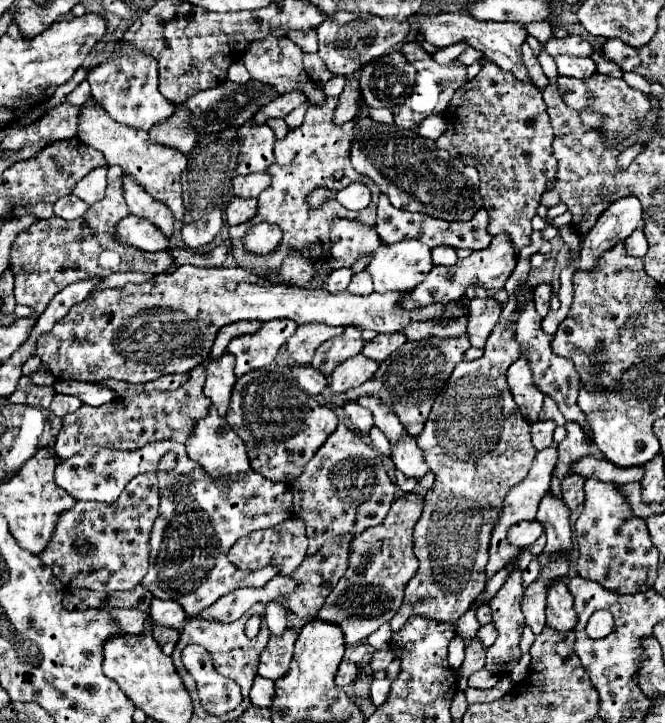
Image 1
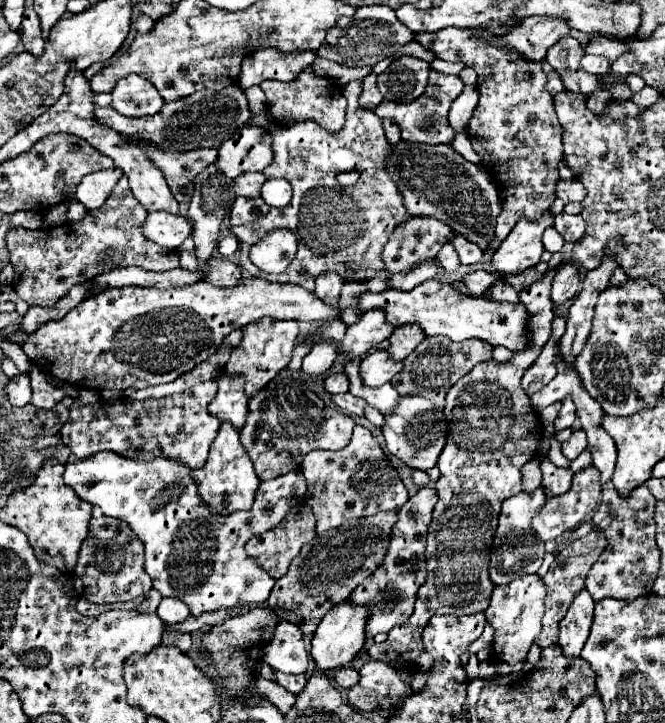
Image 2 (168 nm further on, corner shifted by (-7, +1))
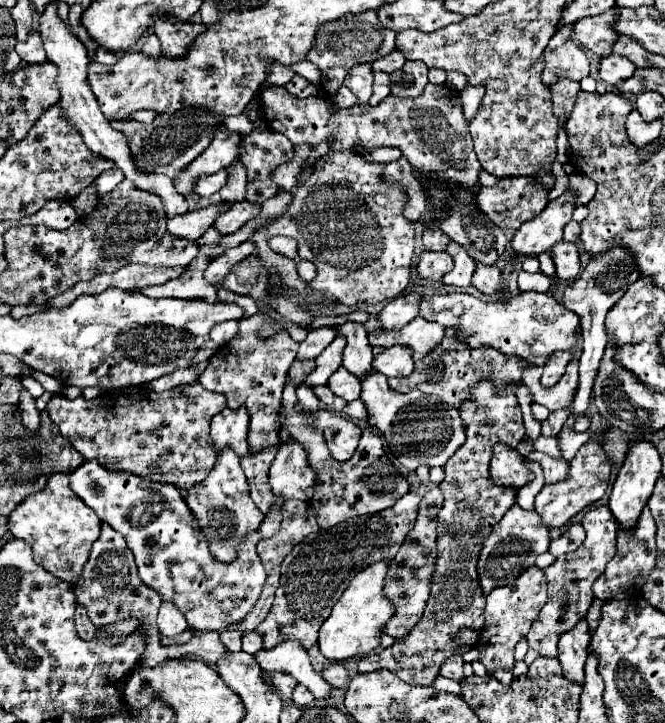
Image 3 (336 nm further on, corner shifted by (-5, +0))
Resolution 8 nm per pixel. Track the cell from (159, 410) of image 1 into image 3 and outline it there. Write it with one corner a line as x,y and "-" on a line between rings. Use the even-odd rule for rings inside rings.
199,382
179,386
161,394
157,392
105,394
93,400
85,400
85,398
69,400
63,394
53,394
47,404
47,412
51,420
61,428
61,436
67,438
85,460
97,458
109,470
125,470
145,480
177,484
183,496
187,488
205,480
209,468
213,468
213,460
217,452
209,436
209,422
217,412
221,412
221,408
225,408
225,396
205,390

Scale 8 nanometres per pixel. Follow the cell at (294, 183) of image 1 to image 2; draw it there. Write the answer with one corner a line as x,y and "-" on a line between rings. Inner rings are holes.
349,81
343,87
343,95
349,101
349,107
345,127
339,133
331,135
313,121
303,121
295,123
293,127
279,127
271,131
275,159
269,167
265,167
263,175
267,179
287,179
293,185
293,199
283,209
271,207
265,217
253,223
231,227
233,235
241,243
241,267
253,277
295,283
307,287
307,291
315,289
315,277
325,271
335,271
343,281
367,281
379,271
387,275
387,281
391,279
381,253
387,245
387,239
391,237
391,231
399,223
407,221
409,215
403,207
403,195
399,195
393,179
387,175
387,171
383,171
383,167
387,167
387,147
391,145
387,143
383,121
373,111
359,105
359,95
363,91
361,85
361,81
-
351,169
359,171
359,183
353,187
341,187
337,183
337,175
-
275,229
289,229
297,237
295,261
291,261
291,267
279,275
257,269
249,259
249,249
-
303,269
307,275
301,273

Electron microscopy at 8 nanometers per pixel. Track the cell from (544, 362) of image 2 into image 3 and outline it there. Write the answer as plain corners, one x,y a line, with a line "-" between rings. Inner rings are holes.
553,352
553,356
549,356
549,360
543,366
543,376
541,376
541,384
545,388
557,384
557,380
561,378
561,372
565,372
565,364
569,362
571,352

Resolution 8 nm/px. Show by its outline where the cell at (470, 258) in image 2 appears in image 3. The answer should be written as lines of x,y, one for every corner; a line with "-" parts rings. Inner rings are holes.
425,228
423,246
427,250
445,250
447,244
449,244
449,238
443,232
437,232
435,228

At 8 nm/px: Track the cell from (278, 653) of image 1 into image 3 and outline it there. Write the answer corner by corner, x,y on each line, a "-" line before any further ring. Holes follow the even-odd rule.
297,684
297,688
293,690
293,696
291,698
293,698
293,702
297,706
307,706
307,704
313,702
313,694
305,686
301,686
301,684

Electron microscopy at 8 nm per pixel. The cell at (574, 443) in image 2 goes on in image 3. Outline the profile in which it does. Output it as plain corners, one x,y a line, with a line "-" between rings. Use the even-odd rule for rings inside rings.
541,436
541,438
537,438
533,442
533,446
535,446
535,450
545,452
545,454
549,454
553,458
561,458
561,448
559,448
559,438
557,436
549,436
549,438

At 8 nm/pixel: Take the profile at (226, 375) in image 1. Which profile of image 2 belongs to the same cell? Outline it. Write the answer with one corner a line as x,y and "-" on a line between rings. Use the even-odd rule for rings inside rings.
219,375
219,393
209,405
209,413
215,415
219,421
229,421
237,431
243,429
245,417
247,417
247,395
245,395
245,383
243,377
231,377
231,375

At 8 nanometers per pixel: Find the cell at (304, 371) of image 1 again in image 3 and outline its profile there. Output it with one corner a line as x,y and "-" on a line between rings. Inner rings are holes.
343,366
329,378
327,386
331,388
331,392
335,392
337,396
341,396
347,402
357,400
361,394
361,382
357,380
357,376
347,372

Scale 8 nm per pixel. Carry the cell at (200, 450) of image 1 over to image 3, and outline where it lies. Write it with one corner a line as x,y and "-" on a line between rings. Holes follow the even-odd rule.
225,446
217,454
217,462
215,462
213,470
209,472
209,476
203,482
189,488
187,504
189,504
191,512
197,516
201,530
209,538
209,548
211,548
213,556
217,556
217,560
221,560
221,562
233,560
233,556
237,554
237,548
243,540
243,534
249,530
257,530
257,526
263,520
263,514
259,512
259,508
253,504
253,500
249,496
249,484
243,474
243,468
239,464
239,456
229,446

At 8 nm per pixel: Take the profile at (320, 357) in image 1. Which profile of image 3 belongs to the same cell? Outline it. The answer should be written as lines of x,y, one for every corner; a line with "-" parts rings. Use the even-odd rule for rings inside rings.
417,294
399,296
395,300
389,300
383,310
377,314
377,324
381,330
401,330
405,324
409,324
413,318
417,318

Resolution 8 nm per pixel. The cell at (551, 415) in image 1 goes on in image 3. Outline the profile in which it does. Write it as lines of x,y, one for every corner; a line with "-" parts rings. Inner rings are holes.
559,408
559,410
555,410
555,412
551,412
549,416
547,416
547,420
541,424
543,426
543,434
545,436
557,436
559,432
561,432
561,426
563,426
563,422
567,420
567,416
569,416
569,412
565,412
565,408

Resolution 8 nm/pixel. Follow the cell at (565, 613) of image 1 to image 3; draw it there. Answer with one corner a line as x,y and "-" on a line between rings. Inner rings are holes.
581,618
575,628
561,634
559,640
559,662
563,668
563,676
577,684
583,684
583,668
589,656
589,624
587,618

